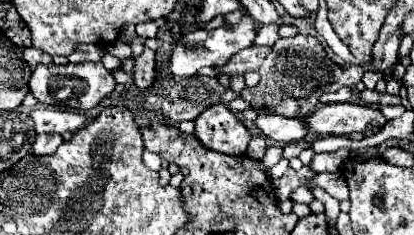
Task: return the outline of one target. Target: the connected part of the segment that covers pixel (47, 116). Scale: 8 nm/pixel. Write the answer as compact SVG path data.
M35 109L29 113L35 121L37 133L75 133L85 127L87 117L77 111L61 111L61 109Z

